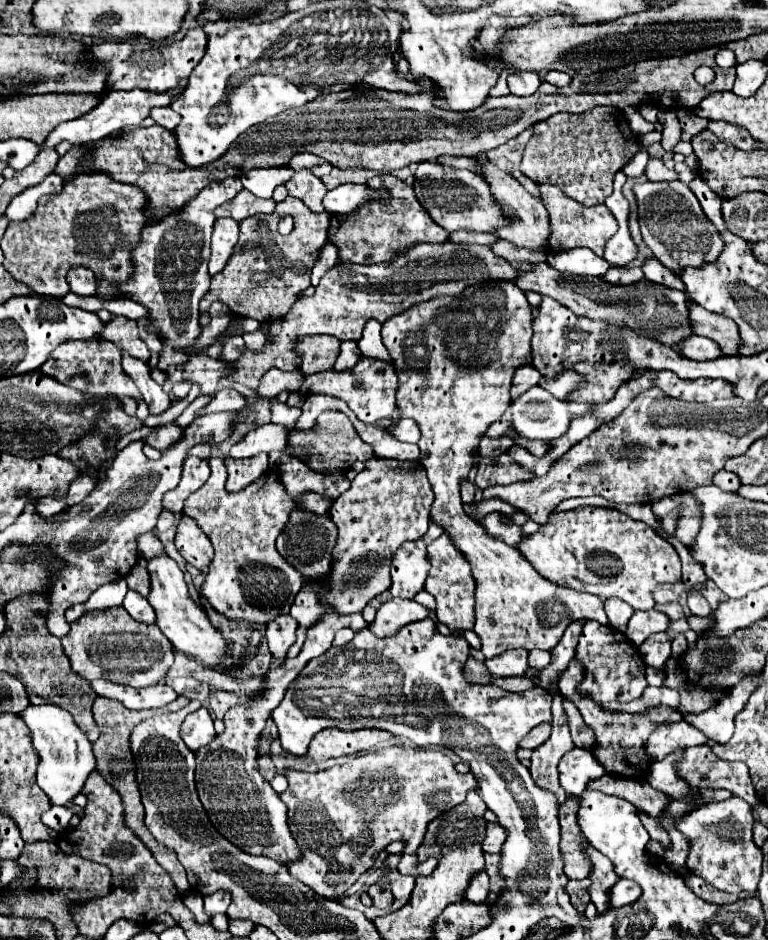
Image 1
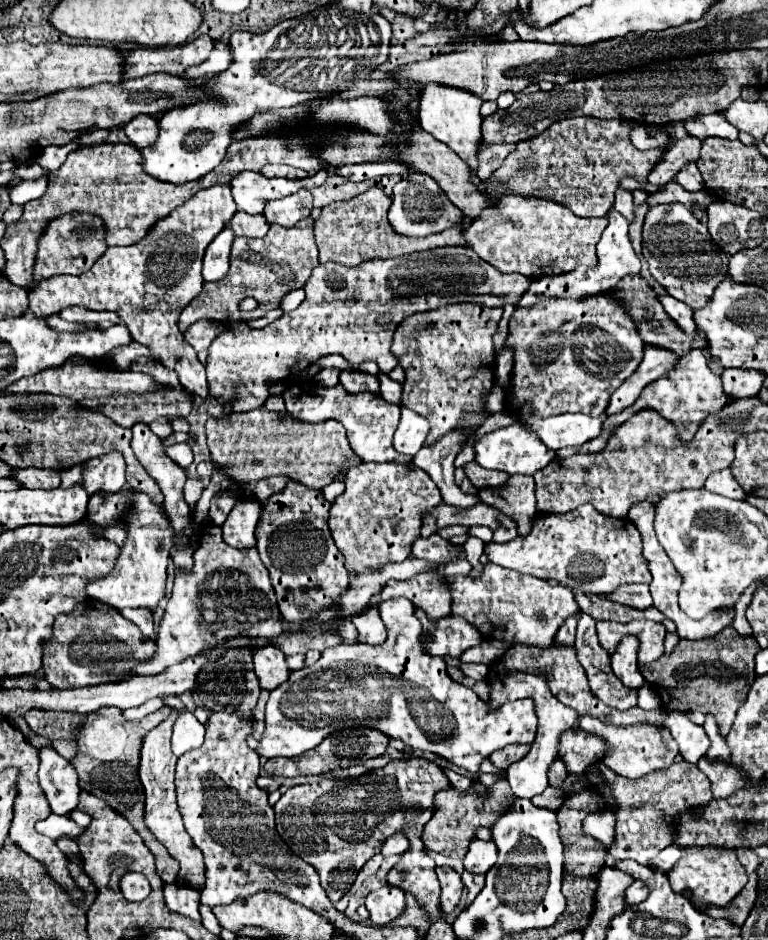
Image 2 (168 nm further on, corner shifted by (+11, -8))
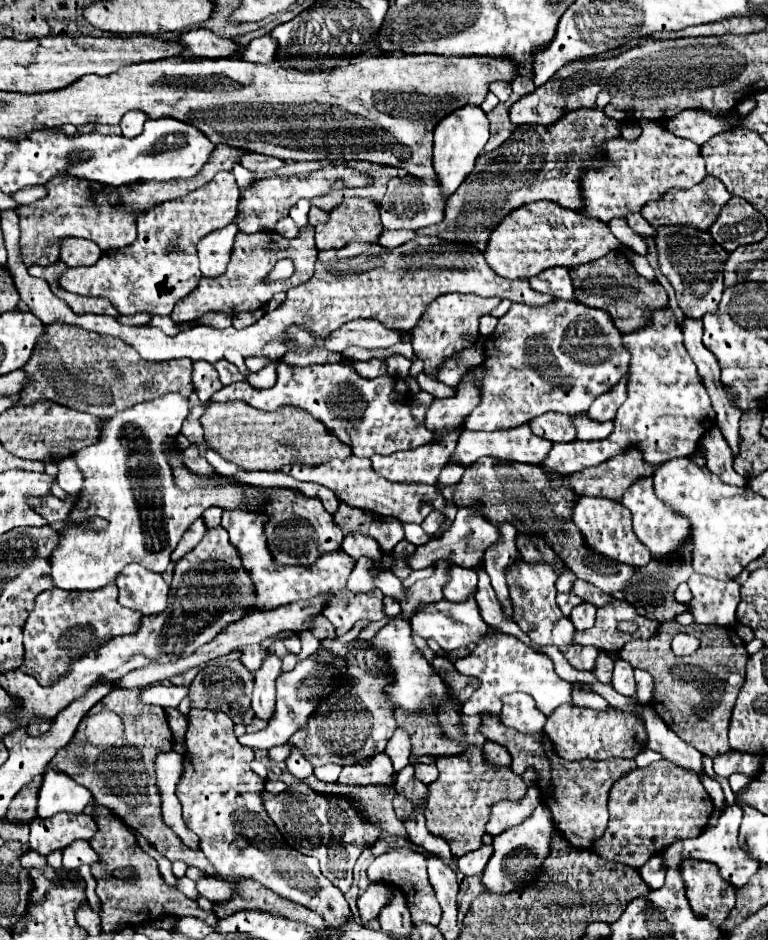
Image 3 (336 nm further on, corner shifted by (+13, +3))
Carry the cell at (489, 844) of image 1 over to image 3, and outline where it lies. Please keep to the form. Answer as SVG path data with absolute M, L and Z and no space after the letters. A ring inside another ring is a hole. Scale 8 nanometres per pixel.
M480 846L480 850L474 850L472 854L466 854L464 858L458 858L458 870L464 876L474 876L474 874L482 874L482 870L486 868L488 860L492 856L492 846Z

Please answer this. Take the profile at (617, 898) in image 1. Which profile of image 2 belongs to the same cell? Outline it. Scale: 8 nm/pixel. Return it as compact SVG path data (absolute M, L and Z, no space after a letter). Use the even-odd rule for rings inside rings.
M634 881L626 891L624 891L624 901L626 905L638 905L646 899L646 885L642 881Z

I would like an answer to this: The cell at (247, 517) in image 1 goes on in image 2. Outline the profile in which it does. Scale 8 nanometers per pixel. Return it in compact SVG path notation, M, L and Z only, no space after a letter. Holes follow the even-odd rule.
M208 521L202 525L192 573L176 571L172 597L156 639L156 653L148 663L136 665L134 675L160 673L174 663L198 655L204 649L202 645L220 645L230 637L274 641L282 633L284 621L276 603L276 593L256 547L234 549L226 545L222 527Z

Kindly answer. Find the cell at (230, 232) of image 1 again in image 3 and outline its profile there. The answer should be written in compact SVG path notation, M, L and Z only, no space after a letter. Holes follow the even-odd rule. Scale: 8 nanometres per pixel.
M236 222L206 234L198 242L198 256L200 256L200 270L206 278L222 276L228 262L230 262L230 250L236 238Z

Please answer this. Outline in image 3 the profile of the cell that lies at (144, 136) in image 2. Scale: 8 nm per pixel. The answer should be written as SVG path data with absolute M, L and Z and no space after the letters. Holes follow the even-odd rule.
M132 110L128 114L124 114L122 122L120 122L120 128L122 128L122 134L126 138L134 138L142 132L142 124L146 122L146 114L140 114L138 110Z

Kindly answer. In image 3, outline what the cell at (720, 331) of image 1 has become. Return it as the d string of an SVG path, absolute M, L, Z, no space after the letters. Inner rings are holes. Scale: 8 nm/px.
M614 254L614 256L606 256L598 262L590 262L588 266L580 264L576 266L576 270L572 272L572 282L576 282L574 292L576 292L576 302L590 306L590 308L600 308L604 312L610 314L610 318L614 320L614 326L626 334L628 330L636 330L636 326L640 326L640 322L644 322L644 314L648 314L648 310L654 308L662 308L666 306L666 292L660 284L652 284L646 278L642 278L632 264L626 260L624 254ZM604 260L614 260L612 264L606 264ZM628 320L628 322L626 322Z

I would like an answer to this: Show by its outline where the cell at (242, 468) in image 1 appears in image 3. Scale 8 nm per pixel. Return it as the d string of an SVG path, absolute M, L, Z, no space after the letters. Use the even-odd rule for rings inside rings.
M208 508L204 512L204 524L206 524L206 528L220 526L220 516L222 516L222 510L220 508Z

